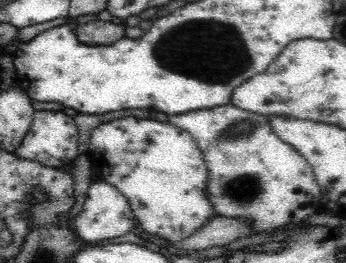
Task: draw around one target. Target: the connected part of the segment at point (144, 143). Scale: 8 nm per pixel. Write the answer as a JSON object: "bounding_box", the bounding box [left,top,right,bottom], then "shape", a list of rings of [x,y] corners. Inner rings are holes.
{"bounding_box":[89,117,219,243],"shape":[[[123,117],[111,123],[101,123],[97,129],[93,129],[89,153],[93,153],[95,165],[103,181],[113,185],[129,201],[135,225],[139,225],[143,231],[151,235],[159,235],[167,243],[183,243],[185,239],[191,239],[191,235],[199,227],[219,217],[203,193],[209,179],[207,159],[203,159],[201,149],[197,147],[193,137],[187,135],[187,131],[181,131],[169,123],[159,123],[153,119]]]}

